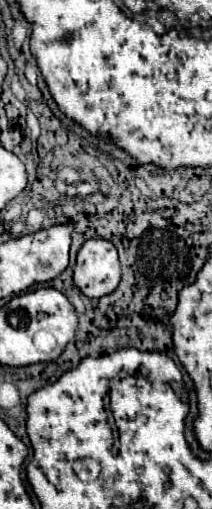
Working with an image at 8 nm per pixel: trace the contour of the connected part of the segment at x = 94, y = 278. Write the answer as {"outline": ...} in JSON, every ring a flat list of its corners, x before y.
{"outline":[[102,238,86,240,78,252,74,284,88,298,102,298,120,284,120,262,112,242]]}

